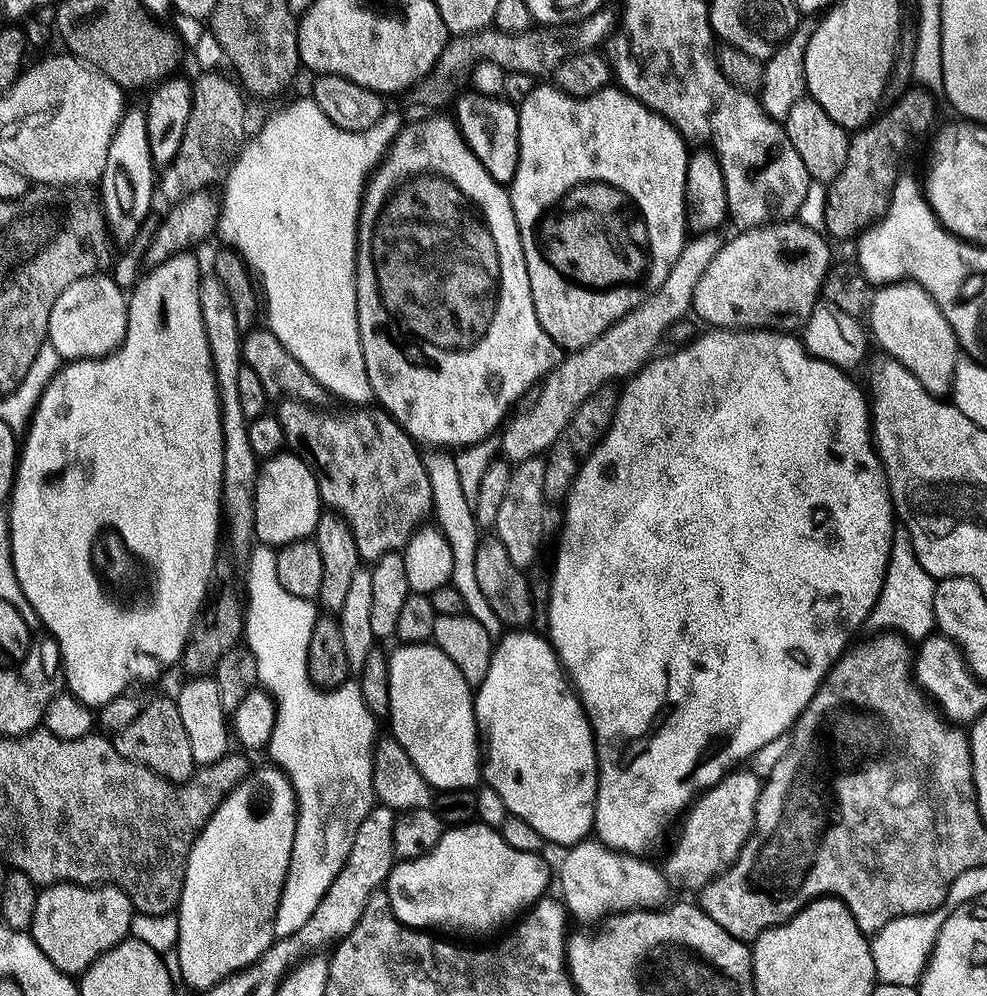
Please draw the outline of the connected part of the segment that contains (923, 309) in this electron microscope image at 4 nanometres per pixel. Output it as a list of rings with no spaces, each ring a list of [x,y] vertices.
[[[897,282],[877,287],[866,313],[866,324],[875,343],[876,340],[880,343],[879,351],[902,362],[902,366],[906,366],[906,370],[910,370],[918,378],[918,382],[922,382],[922,386],[926,386],[926,390],[931,396],[944,398],[951,393],[952,379],[958,363],[958,355],[956,356],[958,341],[952,332],[950,322],[946,322],[942,310],[932,301],[925,288],[911,282]]]

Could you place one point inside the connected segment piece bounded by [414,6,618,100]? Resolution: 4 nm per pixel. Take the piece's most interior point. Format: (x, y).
(541, 49)

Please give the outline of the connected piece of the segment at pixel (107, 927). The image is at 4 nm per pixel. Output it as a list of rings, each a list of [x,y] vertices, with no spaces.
[[[49,884],[39,889],[30,934],[34,942],[66,975],[76,978],[103,952],[129,939],[134,909],[120,888],[86,884]]]

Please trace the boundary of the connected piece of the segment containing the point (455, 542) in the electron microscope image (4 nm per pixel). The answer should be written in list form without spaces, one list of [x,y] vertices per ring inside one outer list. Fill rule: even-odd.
[[[440,448],[427,449],[423,454],[423,465],[426,466],[427,477],[430,478],[433,517],[440,531],[446,537],[451,546],[453,577],[452,582],[458,592],[464,596],[465,613],[481,623],[486,634],[492,639],[499,639],[503,635],[504,625],[494,610],[490,609],[490,604],[486,602],[481,591],[476,587],[473,578],[474,554],[480,541],[480,532],[476,523],[475,511],[471,501],[466,498],[462,486],[462,478],[458,466],[449,451]]]

